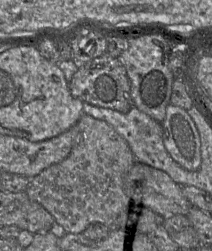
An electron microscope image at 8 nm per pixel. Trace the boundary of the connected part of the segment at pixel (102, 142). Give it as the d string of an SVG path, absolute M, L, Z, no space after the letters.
M83 114L76 126L77 135L68 157L30 179L26 194L53 216L60 233L79 234L94 223L102 223L109 228L116 228L119 224L119 215L129 207L125 194L125 178L136 163L136 159L127 141L107 122Z

